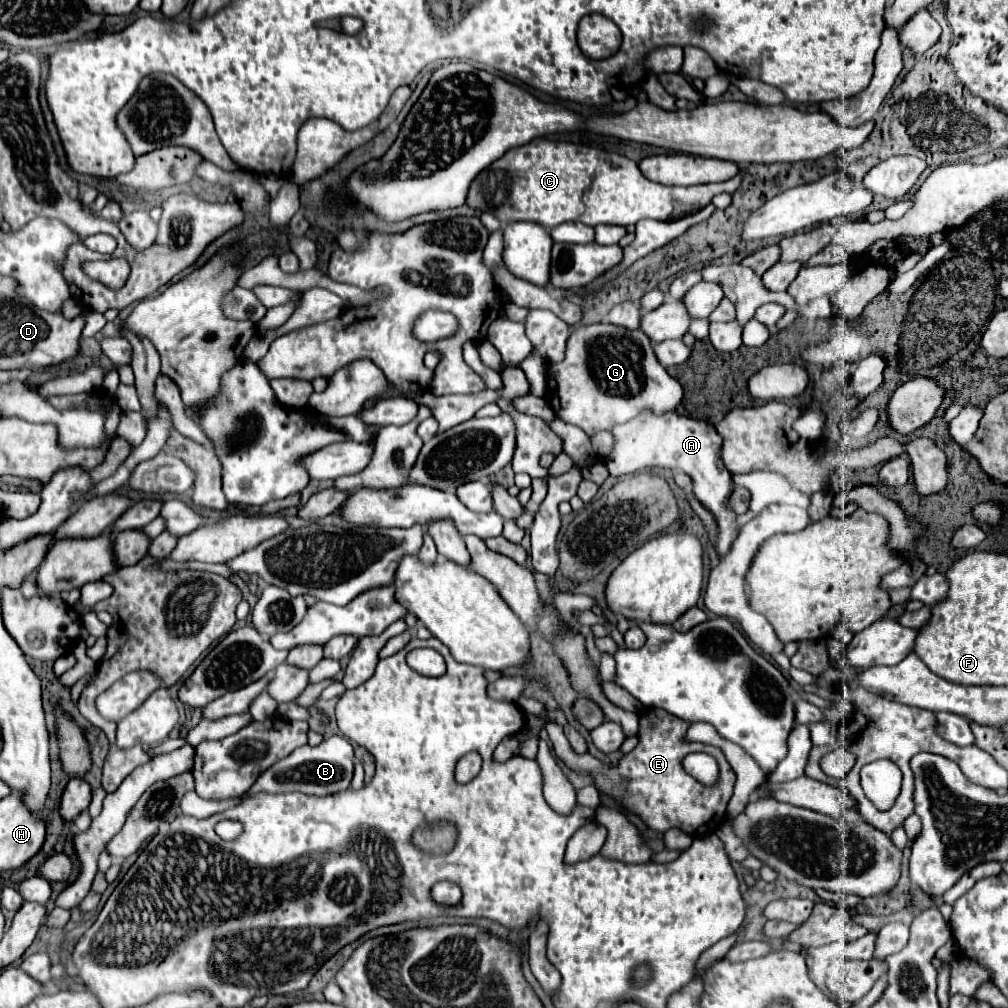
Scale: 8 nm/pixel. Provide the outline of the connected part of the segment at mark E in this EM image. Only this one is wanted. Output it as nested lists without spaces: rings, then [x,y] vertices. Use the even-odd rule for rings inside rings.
[[[644,708],[640,712],[640,730],[638,730],[636,748],[624,754],[618,766],[606,766],[604,762],[598,762],[590,754],[574,754],[562,726],[556,726],[554,722],[546,724],[546,731],[555,755],[568,768],[588,774],[594,780],[600,794],[608,794],[622,808],[636,814],[650,830],[666,832],[670,828],[678,828],[690,836],[706,836],[706,834],[714,834],[726,820],[726,806],[734,792],[736,774],[718,748],[698,742],[688,742],[686,730],[688,730],[688,722],[668,714],[666,710]],[[688,752],[708,752],[710,756],[716,758],[720,774],[714,786],[704,786],[684,772],[680,760]],[[658,786],[664,794],[658,794]]]

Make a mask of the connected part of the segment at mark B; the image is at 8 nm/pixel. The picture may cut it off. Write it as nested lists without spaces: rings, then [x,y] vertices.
[[[330,736],[328,740],[322,740],[318,746],[300,746],[286,758],[272,764],[266,772],[260,774],[260,778],[252,784],[252,788],[246,794],[282,794],[282,792],[304,792],[310,796],[326,796],[340,790],[346,790],[350,786],[354,772],[354,750],[352,744],[344,736]]]

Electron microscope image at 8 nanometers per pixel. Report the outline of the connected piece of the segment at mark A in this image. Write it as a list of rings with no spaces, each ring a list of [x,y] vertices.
[[[642,410],[636,418],[624,424],[614,424],[608,430],[614,436],[612,452],[604,458],[608,474],[612,478],[638,474],[650,468],[668,468],[686,472],[692,478],[694,496],[716,516],[718,520],[718,542],[716,550],[724,556],[730,550],[732,540],[738,534],[736,514],[728,510],[728,494],[732,492],[732,474],[722,464],[722,438],[716,428],[704,420],[680,416],[674,410],[664,414],[654,414],[652,410]]]

